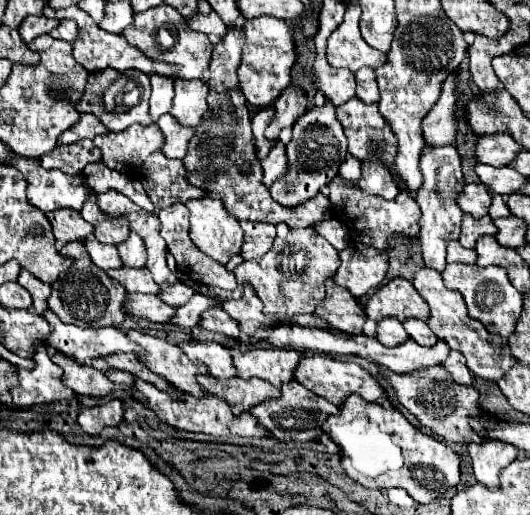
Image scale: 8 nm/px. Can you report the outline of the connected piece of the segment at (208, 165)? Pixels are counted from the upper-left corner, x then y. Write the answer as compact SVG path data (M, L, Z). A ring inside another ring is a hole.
M231 27L221 41L213 47L213 57L211 57L211 79L209 79L209 111L203 115L203 121L197 125L195 135L189 143L189 153L183 159L187 167L187 179L209 191L209 195L219 197L227 211L235 215L237 219L245 221L261 221L261 223L271 223L277 225L287 223L291 229L303 228L320 221L333 218L331 201L323 193L317 194L315 199L309 199L307 203L301 203L299 207L279 207L269 195L267 185L263 183L263 173L259 163L253 165L249 175L243 175L239 171L239 165L243 161L253 161L255 149L253 149L253 137L251 137L251 119L249 119L249 109L247 101L243 99L243 91L239 91L239 81L237 81L237 67L241 61L241 51L245 45L245 35L243 29Z

